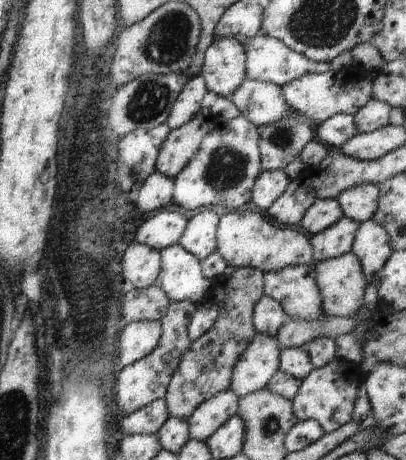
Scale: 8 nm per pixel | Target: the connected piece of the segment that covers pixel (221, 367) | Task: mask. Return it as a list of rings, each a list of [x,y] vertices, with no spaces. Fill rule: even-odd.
[[[227,268],[212,281],[208,299],[218,308],[218,319],[209,332],[194,340],[183,354],[166,390],[169,417],[187,420],[209,397],[230,389],[233,369],[256,333],[253,322],[255,305],[265,295],[264,272],[254,268]]]

